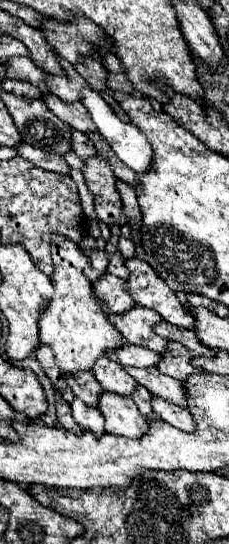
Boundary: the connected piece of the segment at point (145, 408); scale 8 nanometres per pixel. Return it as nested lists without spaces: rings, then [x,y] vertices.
[[[137,387],[137,395],[133,395],[133,401],[137,403],[137,409],[149,419],[149,421],[153,421],[153,419],[157,419],[157,415],[155,415],[155,411],[151,411],[153,407],[151,407],[151,399],[153,399],[153,395],[145,389],[145,387]]]

